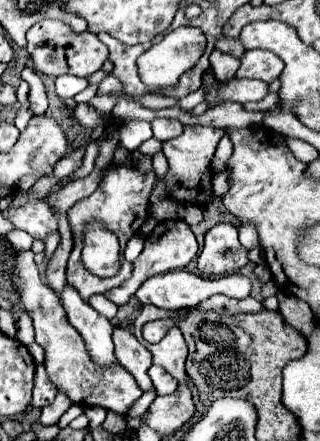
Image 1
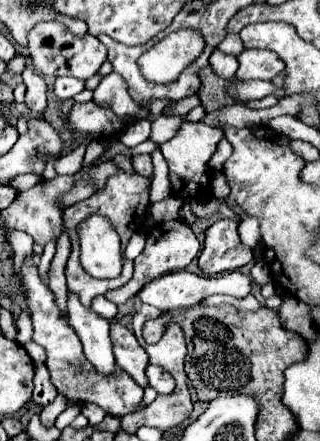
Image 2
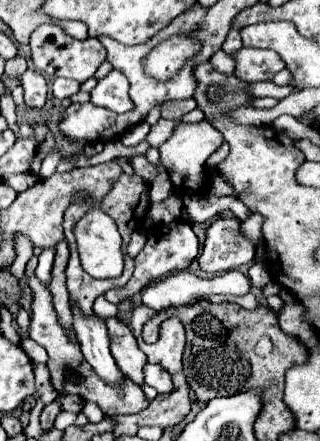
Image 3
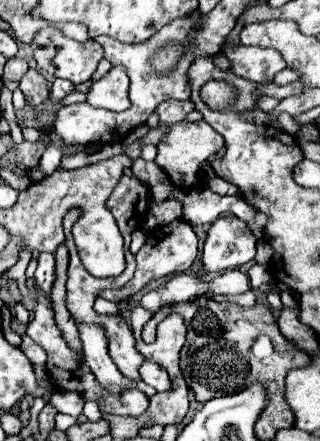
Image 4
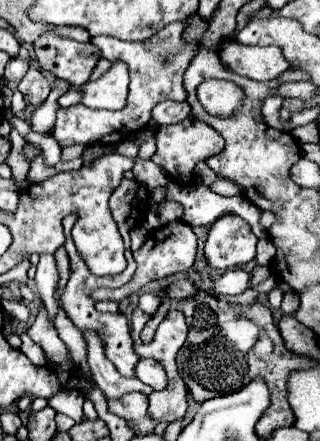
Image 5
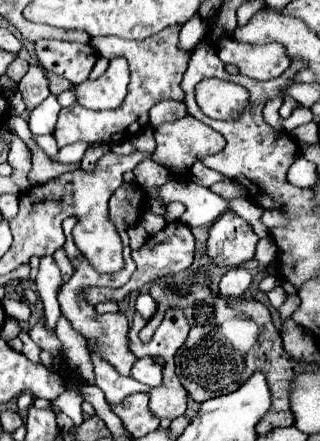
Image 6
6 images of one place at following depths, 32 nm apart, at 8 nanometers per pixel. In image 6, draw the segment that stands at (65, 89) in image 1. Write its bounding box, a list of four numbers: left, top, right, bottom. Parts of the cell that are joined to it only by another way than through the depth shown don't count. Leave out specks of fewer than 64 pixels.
[28,94,60,134]

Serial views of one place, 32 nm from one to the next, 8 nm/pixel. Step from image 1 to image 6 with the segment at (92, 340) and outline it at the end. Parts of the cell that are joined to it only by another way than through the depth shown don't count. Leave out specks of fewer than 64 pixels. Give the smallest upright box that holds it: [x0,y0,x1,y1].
[92,354,150,406]

